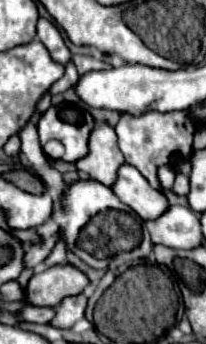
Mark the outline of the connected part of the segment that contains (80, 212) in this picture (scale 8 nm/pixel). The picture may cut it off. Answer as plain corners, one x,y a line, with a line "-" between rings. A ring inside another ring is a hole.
77,181
55,203
55,221
63,231
69,249
75,249
79,231
101,209
125,209
117,195
97,181

